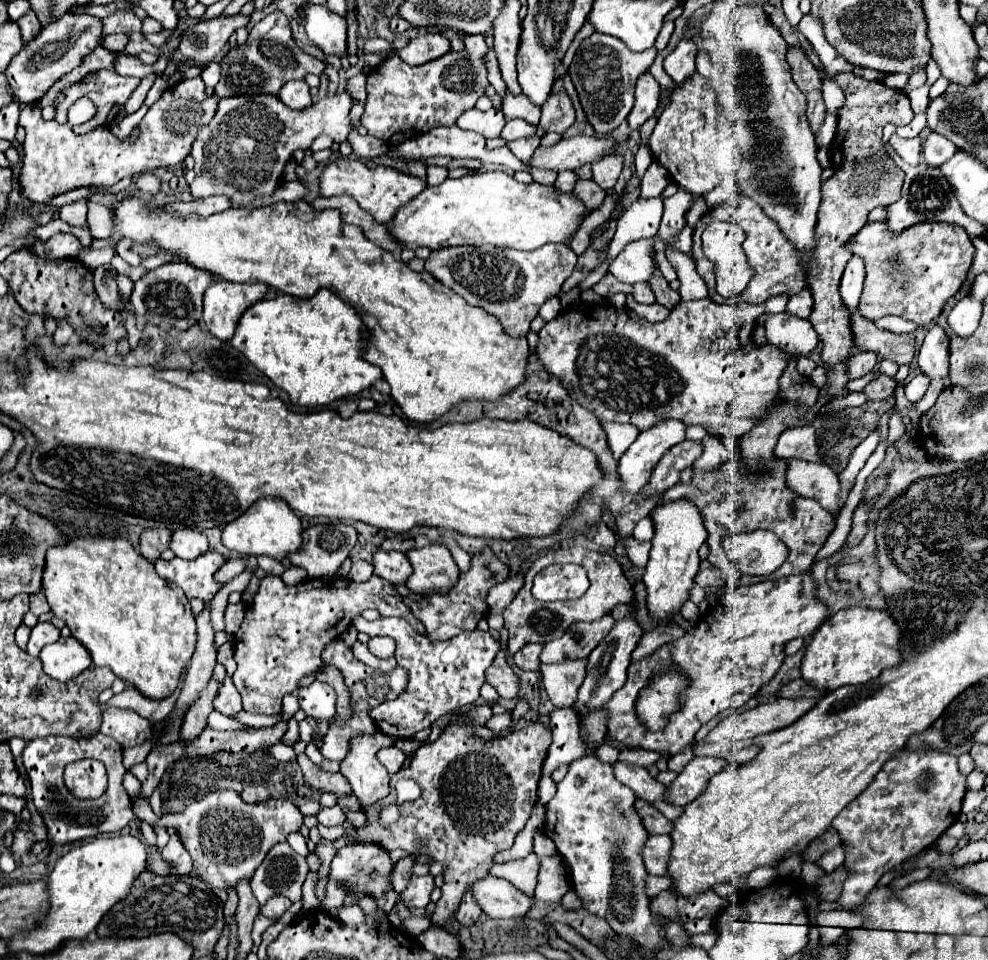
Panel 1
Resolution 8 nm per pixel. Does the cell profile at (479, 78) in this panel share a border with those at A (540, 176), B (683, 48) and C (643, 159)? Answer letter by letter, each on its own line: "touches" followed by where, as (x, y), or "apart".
A: apart
B: apart
C: apart

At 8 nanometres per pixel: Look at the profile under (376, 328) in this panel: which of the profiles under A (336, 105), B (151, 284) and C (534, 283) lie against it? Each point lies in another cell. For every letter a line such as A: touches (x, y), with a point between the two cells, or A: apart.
A: touches (241, 206)
B: touches (200, 268)
C: touches (473, 305)

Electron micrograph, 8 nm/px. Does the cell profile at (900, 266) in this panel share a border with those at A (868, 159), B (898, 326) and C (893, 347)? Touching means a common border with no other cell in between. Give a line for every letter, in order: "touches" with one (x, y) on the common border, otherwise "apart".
A: touches (851, 237)
B: touches (898, 317)
C: touches (864, 317)

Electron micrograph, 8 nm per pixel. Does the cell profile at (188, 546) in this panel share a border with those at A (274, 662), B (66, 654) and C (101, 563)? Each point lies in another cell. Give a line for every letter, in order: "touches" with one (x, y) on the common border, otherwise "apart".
A: apart
B: apart
C: apart

